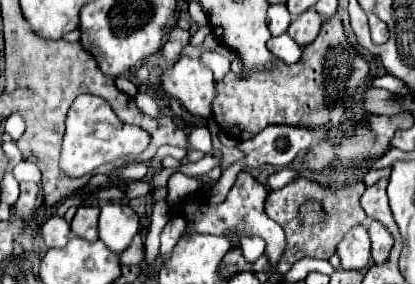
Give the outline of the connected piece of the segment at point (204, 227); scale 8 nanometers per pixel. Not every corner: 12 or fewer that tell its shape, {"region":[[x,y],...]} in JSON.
{"region":[[242,170],[220,204],[188,196],[170,206],[186,232],[266,240],[278,264],[282,228],[264,212],[268,190]]}

